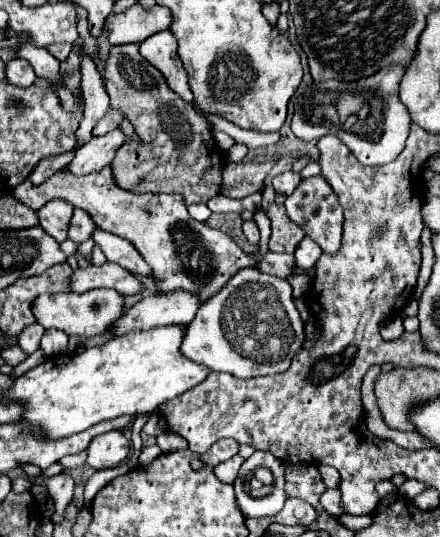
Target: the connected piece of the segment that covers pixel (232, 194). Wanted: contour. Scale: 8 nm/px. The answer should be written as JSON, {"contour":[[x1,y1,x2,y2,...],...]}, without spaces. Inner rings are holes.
{"contour":[[275,154,265,163,228,163,222,171,222,185,220,195,230,199,244,199,262,189,262,183,270,172,279,155]]}

